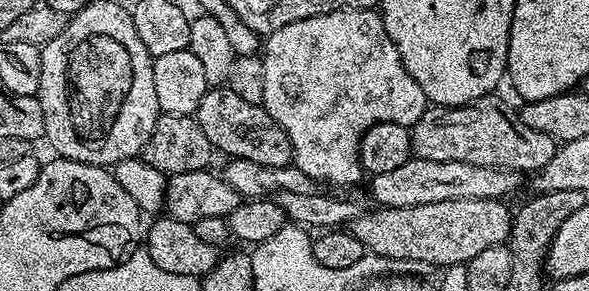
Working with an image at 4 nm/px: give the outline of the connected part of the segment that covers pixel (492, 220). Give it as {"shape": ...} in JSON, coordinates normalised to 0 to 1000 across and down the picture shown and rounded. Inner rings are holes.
{"shape":[[[781,684],[779,691],[739,691],[732,704],[705,704],[703,711],[640,711],[638,718],[632,718],[633,725],[626,725],[626,718],[615,722],[610,749],[599,756],[596,790],[603,814],[610,814],[610,828],[616,828],[625,873],[657,883],[659,890],[696,890],[711,911],[730,904],[732,914],[744,918],[744,924],[781,918],[784,911],[795,911],[810,873],[820,869],[820,856],[834,856],[834,842],[847,842],[862,825],[864,790],[871,770],[871,746],[866,715],[857,715],[857,704],[847,684]]]}

